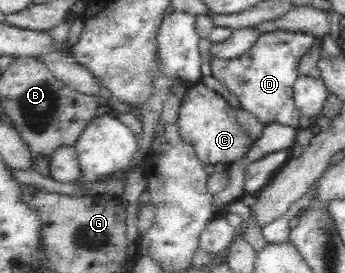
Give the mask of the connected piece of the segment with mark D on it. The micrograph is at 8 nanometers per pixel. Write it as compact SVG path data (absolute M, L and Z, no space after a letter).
M271 31L258 36L253 46L234 59L209 57L212 76L224 83L236 95L242 109L257 117L263 125L281 123L298 128L301 113L296 107L294 83L301 76L298 65L305 51L311 47L315 35L296 31Z

